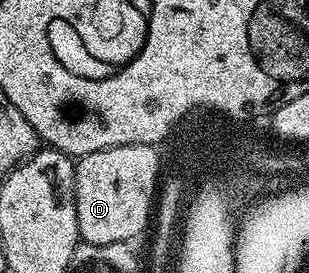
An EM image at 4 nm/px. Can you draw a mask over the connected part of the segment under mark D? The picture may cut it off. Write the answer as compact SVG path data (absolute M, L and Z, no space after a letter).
M127 144L101 149L82 156L75 163L75 208L82 242L93 245L125 243L135 241L146 227L148 230L157 199L157 180L161 175L155 155L148 148L149 145Z

